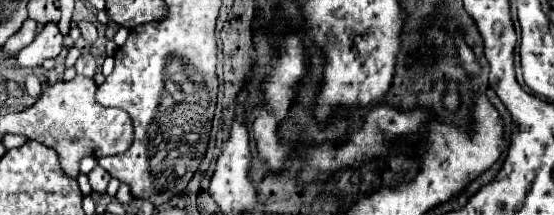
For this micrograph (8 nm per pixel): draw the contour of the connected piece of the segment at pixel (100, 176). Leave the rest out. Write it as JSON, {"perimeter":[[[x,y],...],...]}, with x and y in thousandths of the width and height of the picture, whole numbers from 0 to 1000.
{"perimeter":[[[179,767],[161,805],[161,842],[164,842],[164,870],[171,898],[190,898],[197,833],[200,833],[197,805],[190,786],[182,786]]]}

